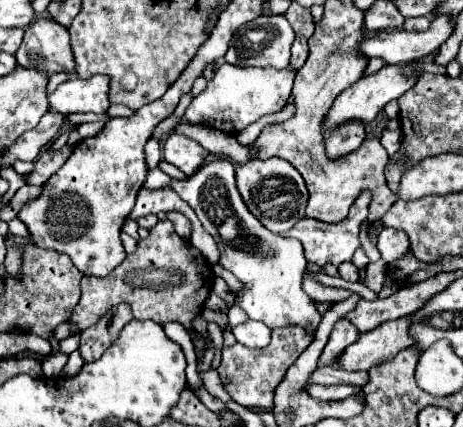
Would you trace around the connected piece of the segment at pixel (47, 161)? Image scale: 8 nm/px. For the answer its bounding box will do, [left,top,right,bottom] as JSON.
[25,131,81,185]

